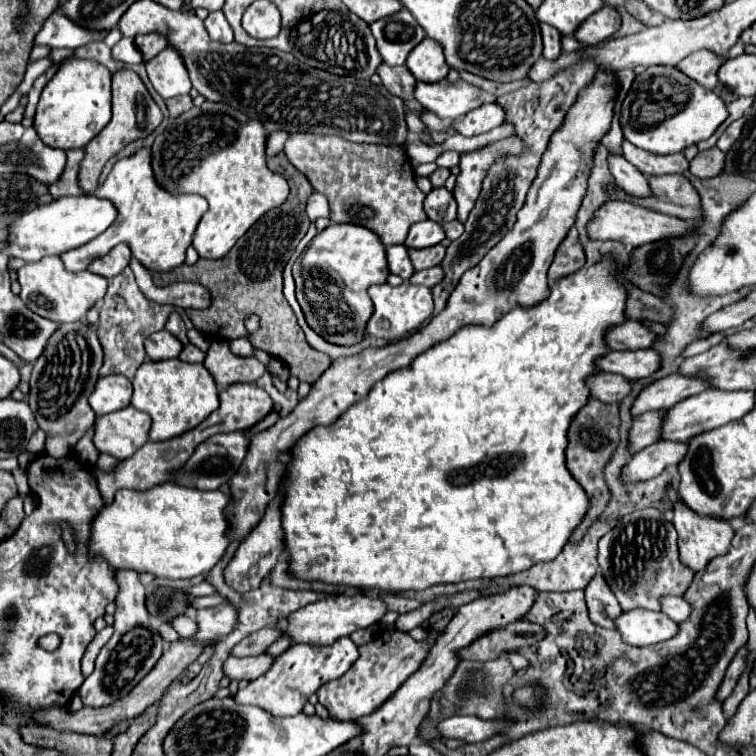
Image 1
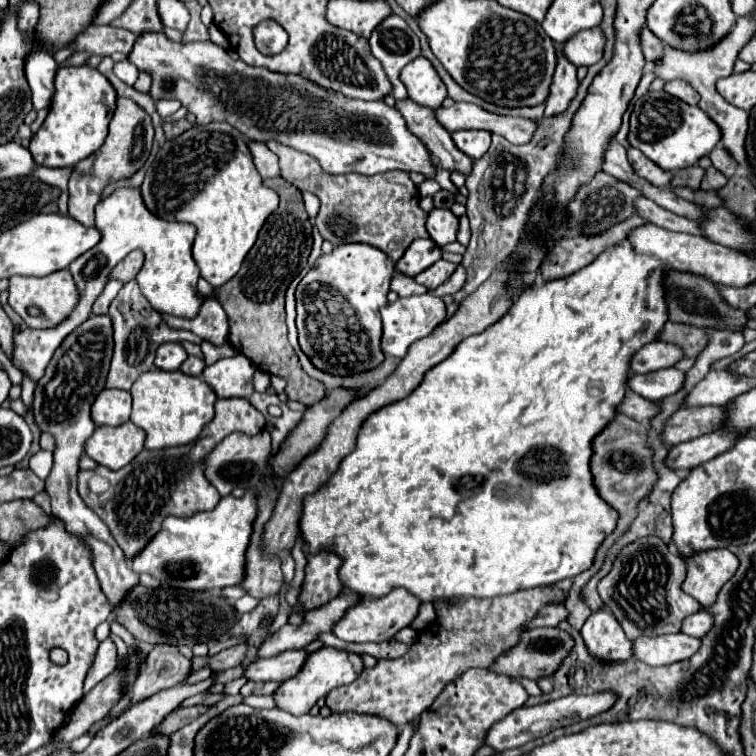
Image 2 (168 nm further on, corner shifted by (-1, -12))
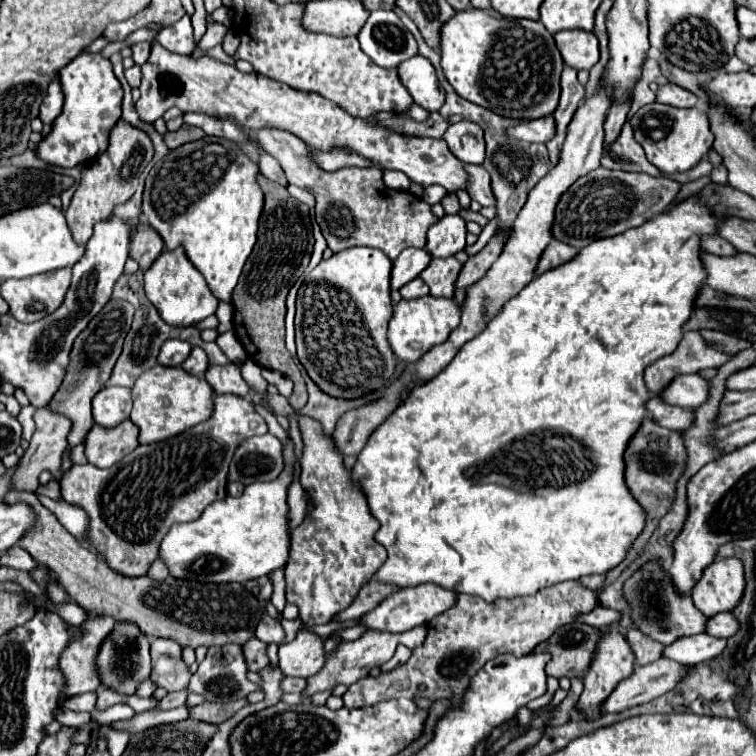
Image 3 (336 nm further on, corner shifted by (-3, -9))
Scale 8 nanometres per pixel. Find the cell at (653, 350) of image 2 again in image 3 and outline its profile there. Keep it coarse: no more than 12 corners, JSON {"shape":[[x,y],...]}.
{"shape":[[687,331],[647,367],[647,389],[661,395],[675,377],[721,367],[733,355]]}

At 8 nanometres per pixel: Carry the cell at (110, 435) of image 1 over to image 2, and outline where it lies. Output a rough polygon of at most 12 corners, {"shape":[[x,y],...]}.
{"shape":[[133,422],[99,426],[85,452],[101,466],[119,470],[145,442]]}

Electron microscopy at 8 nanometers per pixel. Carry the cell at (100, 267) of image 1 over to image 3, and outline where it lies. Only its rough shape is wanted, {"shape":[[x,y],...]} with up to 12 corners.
{"shape":[[149,223],[133,235],[129,255],[149,269],[163,239]]}

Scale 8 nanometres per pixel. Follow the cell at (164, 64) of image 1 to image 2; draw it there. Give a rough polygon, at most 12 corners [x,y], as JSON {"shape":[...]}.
{"shape":[[157,100],[161,118],[169,118],[179,108],[179,100]]}

